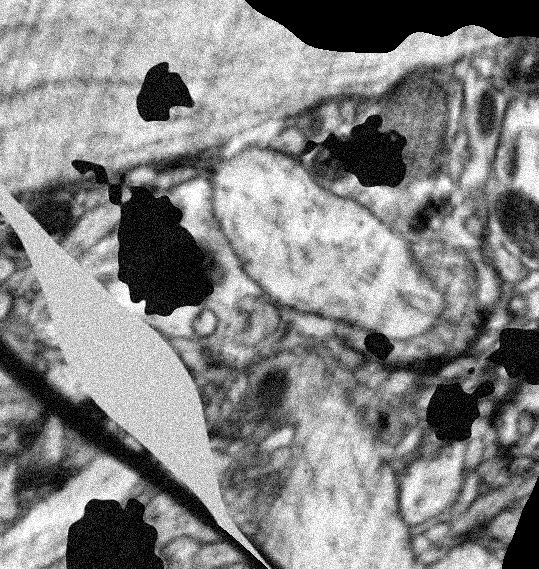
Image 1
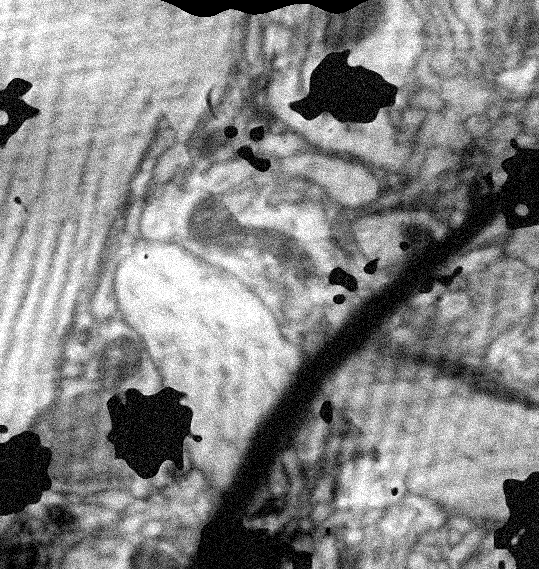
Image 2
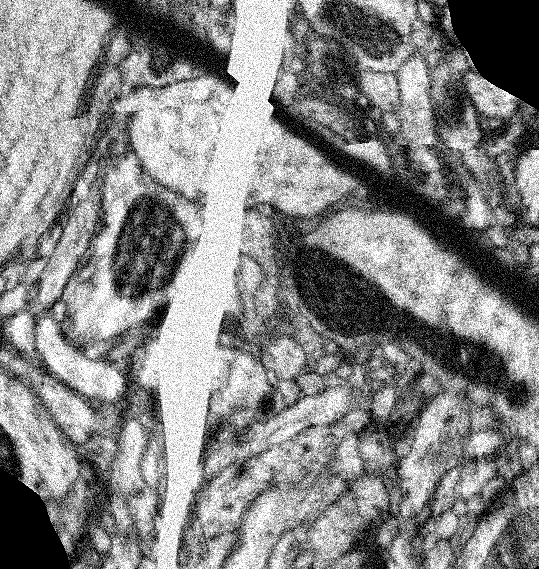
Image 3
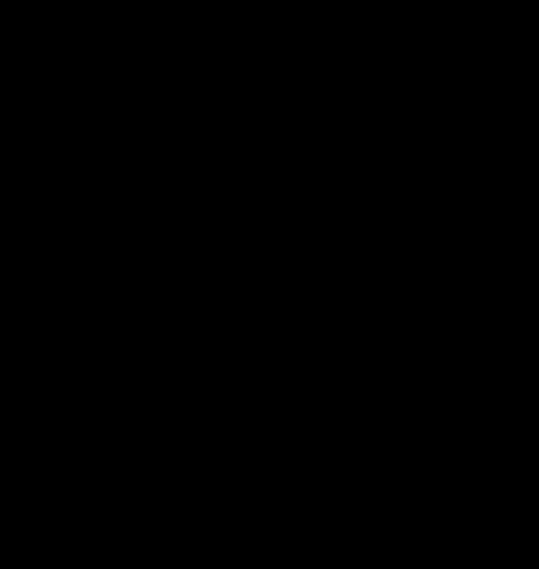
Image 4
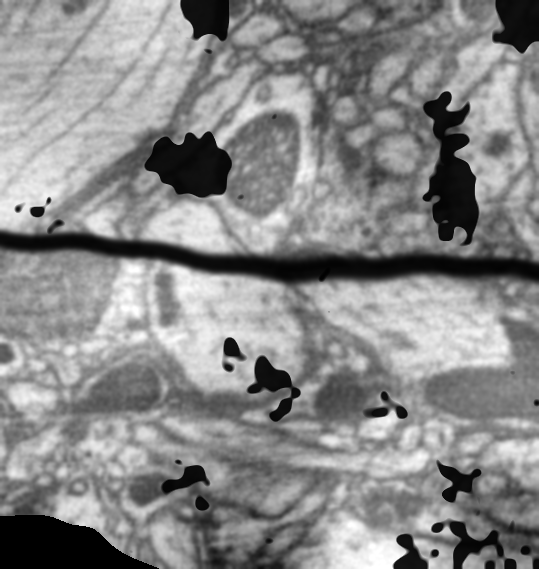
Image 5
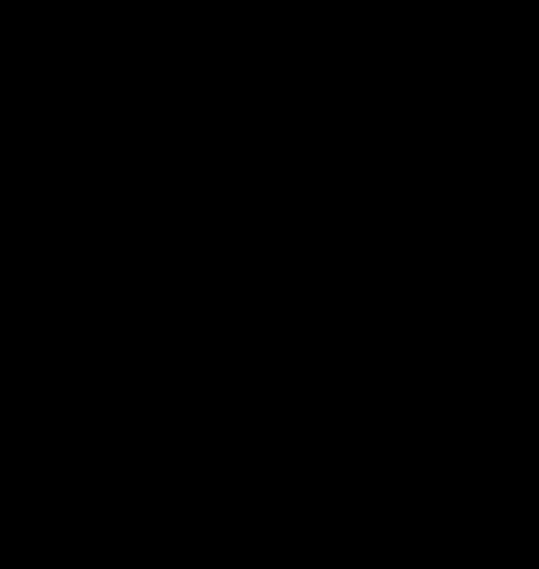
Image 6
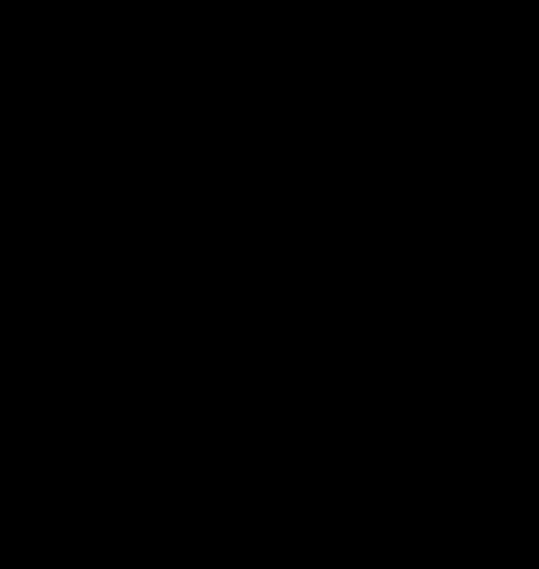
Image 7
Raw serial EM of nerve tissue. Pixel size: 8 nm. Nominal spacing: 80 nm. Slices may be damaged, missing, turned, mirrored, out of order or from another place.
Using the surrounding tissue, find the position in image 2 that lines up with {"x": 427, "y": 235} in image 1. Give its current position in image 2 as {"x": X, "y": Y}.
{"x": 192, "y": 482}

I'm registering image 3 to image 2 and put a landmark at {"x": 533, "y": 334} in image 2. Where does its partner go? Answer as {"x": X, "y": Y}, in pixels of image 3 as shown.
{"x": 438, "y": 444}

